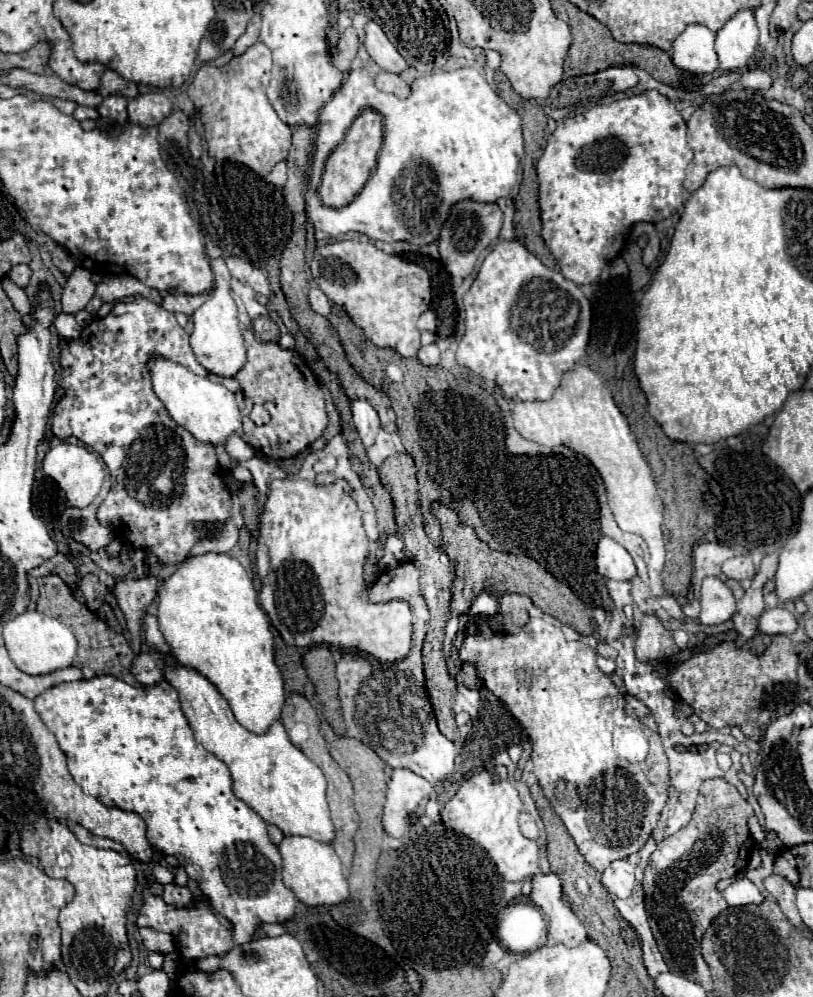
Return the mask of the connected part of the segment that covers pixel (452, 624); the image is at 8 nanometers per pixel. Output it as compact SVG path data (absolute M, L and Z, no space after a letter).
M468 608L468 610L466 610L466 612L458 612L458 614L455 615L459 615L456 617L452 617L447 624L446 627L446 633L445 633L445 640L444 640L444 654L446 657L446 662L449 665L451 663L450 657L451 657L451 651L452 651L452 647L453 647L453 640L455 639L456 635L458 632L460 632L467 620L467 614L462 614L462 613L467 613L469 611L470 608Z

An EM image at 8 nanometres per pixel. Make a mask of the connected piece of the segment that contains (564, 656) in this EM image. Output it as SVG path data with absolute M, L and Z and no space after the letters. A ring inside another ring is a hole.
M532 602L528 608L528 622L518 634L494 634L490 638L478 634L466 636L460 648L460 660L476 666L486 688L492 690L526 728L534 748L534 774L544 796L566 824L584 860L602 872L610 862L626 858L646 844L668 798L668 758L660 736L624 712L624 696L616 690L610 676L594 662L596 650L582 642L568 642L572 639L572 631L578 632L556 616L542 612ZM608 698L612 700L612 710L604 704Z

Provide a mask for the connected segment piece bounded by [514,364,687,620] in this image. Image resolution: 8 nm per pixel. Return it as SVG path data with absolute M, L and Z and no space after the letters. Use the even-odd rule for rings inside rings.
M576 364L576 366L572 368L572 370L568 370L568 372L566 372L566 374L562 376L562 382L560 382L560 386L558 386L558 390L554 392L554 396L552 396L550 400L540 400L540 402L518 402L518 404L514 406L514 426L516 426L516 430L518 430L518 432L520 432L520 434L522 434L522 436L524 436L526 440L532 440L532 442L538 442L538 444L544 444L544 446L556 446L556 444L564 444L564 446L568 446L570 450L574 450L574 452L578 452L578 454L582 454L582 456L586 456L586 458L588 458L588 460L590 460L590 462L594 464L594 468L598 470L598 474L600 474L600 476L602 476L602 480L604 480L604 486L606 486L606 492L608 492L608 506L612 508L612 514L614 514L614 518L616 518L616 522L618 522L618 526L620 526L620 528L622 528L624 532L628 532L628 534L640 534L640 536L642 536L642 538L644 538L644 540L648 542L648 562L646 562L646 570L638 570L638 566L636 566L637 574L631 580L631 585L632 585L631 594L634 595L634 601L636 602L637 607L641 607L641 611L645 614L656 614L656 615L660 615L661 617L663 616L666 617L667 614L668 620L669 619L685 620L686 619L685 615L684 618L672 618L672 616L668 616L668 612L666 612L666 610L664 610L664 608L662 608L662 606L658 604L658 600L674 600L674 602L676 602L676 604L678 604L678 606L682 608L682 606L678 603L677 600L682 600L682 597L683 600L686 600L687 598L685 598L685 596L680 596L680 598L676 598L676 596L670 596L670 592L666 590L666 596L660 596L660 598L658 598L658 596L654 596L654 594L652 594L652 590L650 590L650 572L654 572L654 574L658 574L658 572L660 572L660 578L662 578L662 574L664 574L664 568L666 568L666 562L668 562L668 548L666 548L666 540L668 540L668 532L666 532L666 528L664 528L664 502L662 502L662 500L660 500L660 496L658 496L658 486L656 486L656 478L654 478L654 472L652 472L652 468L650 468L650 464L646 462L646 458L644 458L644 456L642 456L642 452L640 452L640 444L638 444L638 438L636 438L636 436L632 434L632 428L634 428L634 426L632 426L632 424L630 424L630 420L628 420L628 418L626 418L626 416L624 416L624 414L622 414L622 412L618 410L618 406L616 406L616 400L614 400L614 388L610 388L610 386L608 386L608 382L606 382L606 378L604 378L604 376L600 376L600 374L596 374L594 370L590 370L590 368L588 368L588 366L584 366L584 364ZM634 580L638 580L638 586L640 586L638 590L634 588Z

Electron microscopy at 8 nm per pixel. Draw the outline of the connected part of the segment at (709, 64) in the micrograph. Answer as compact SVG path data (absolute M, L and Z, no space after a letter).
M690 24L672 44L672 62L692 74L712 74L718 68L714 50L716 32L700 24Z

